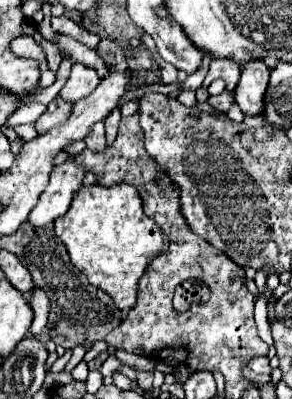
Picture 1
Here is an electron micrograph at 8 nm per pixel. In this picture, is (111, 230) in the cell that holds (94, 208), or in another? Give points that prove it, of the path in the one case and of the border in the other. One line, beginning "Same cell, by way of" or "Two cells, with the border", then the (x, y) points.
Same cell, by way of (105, 218)

